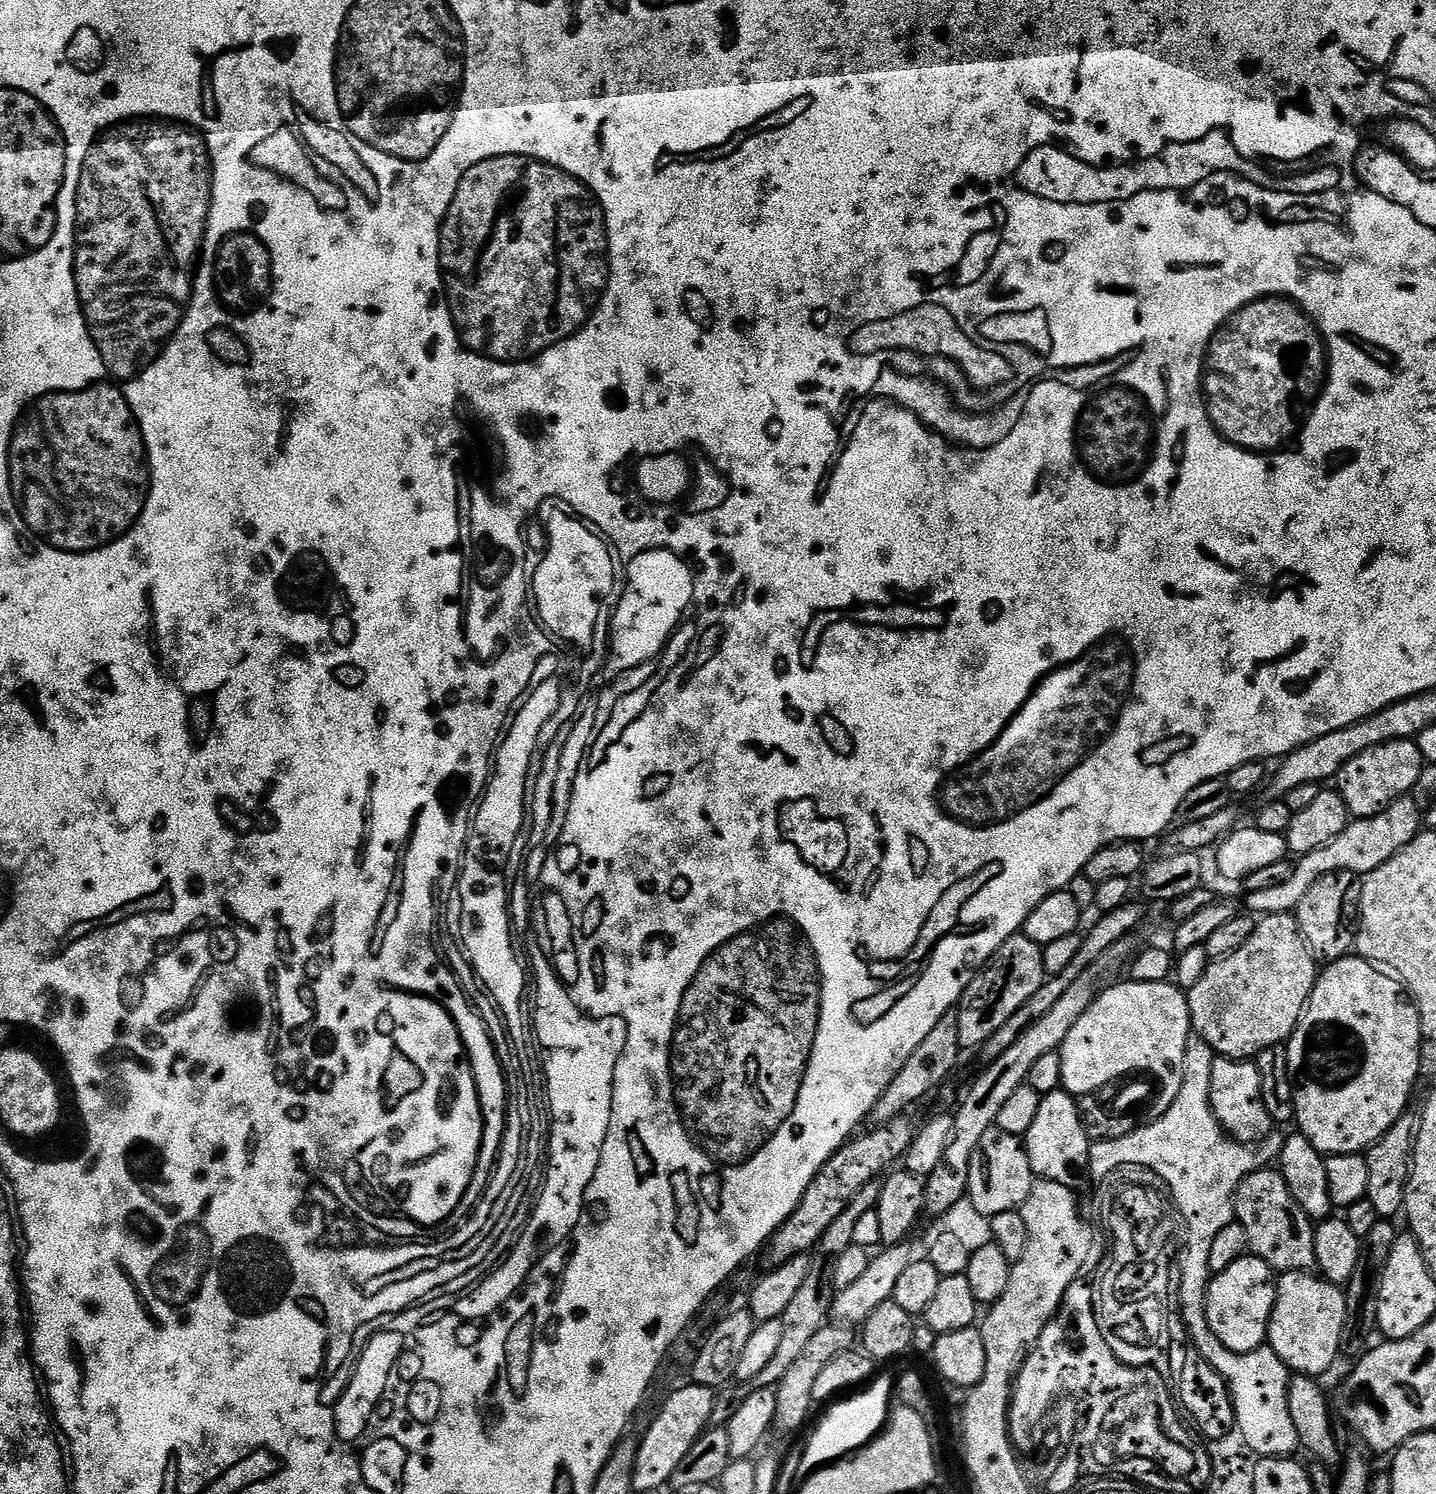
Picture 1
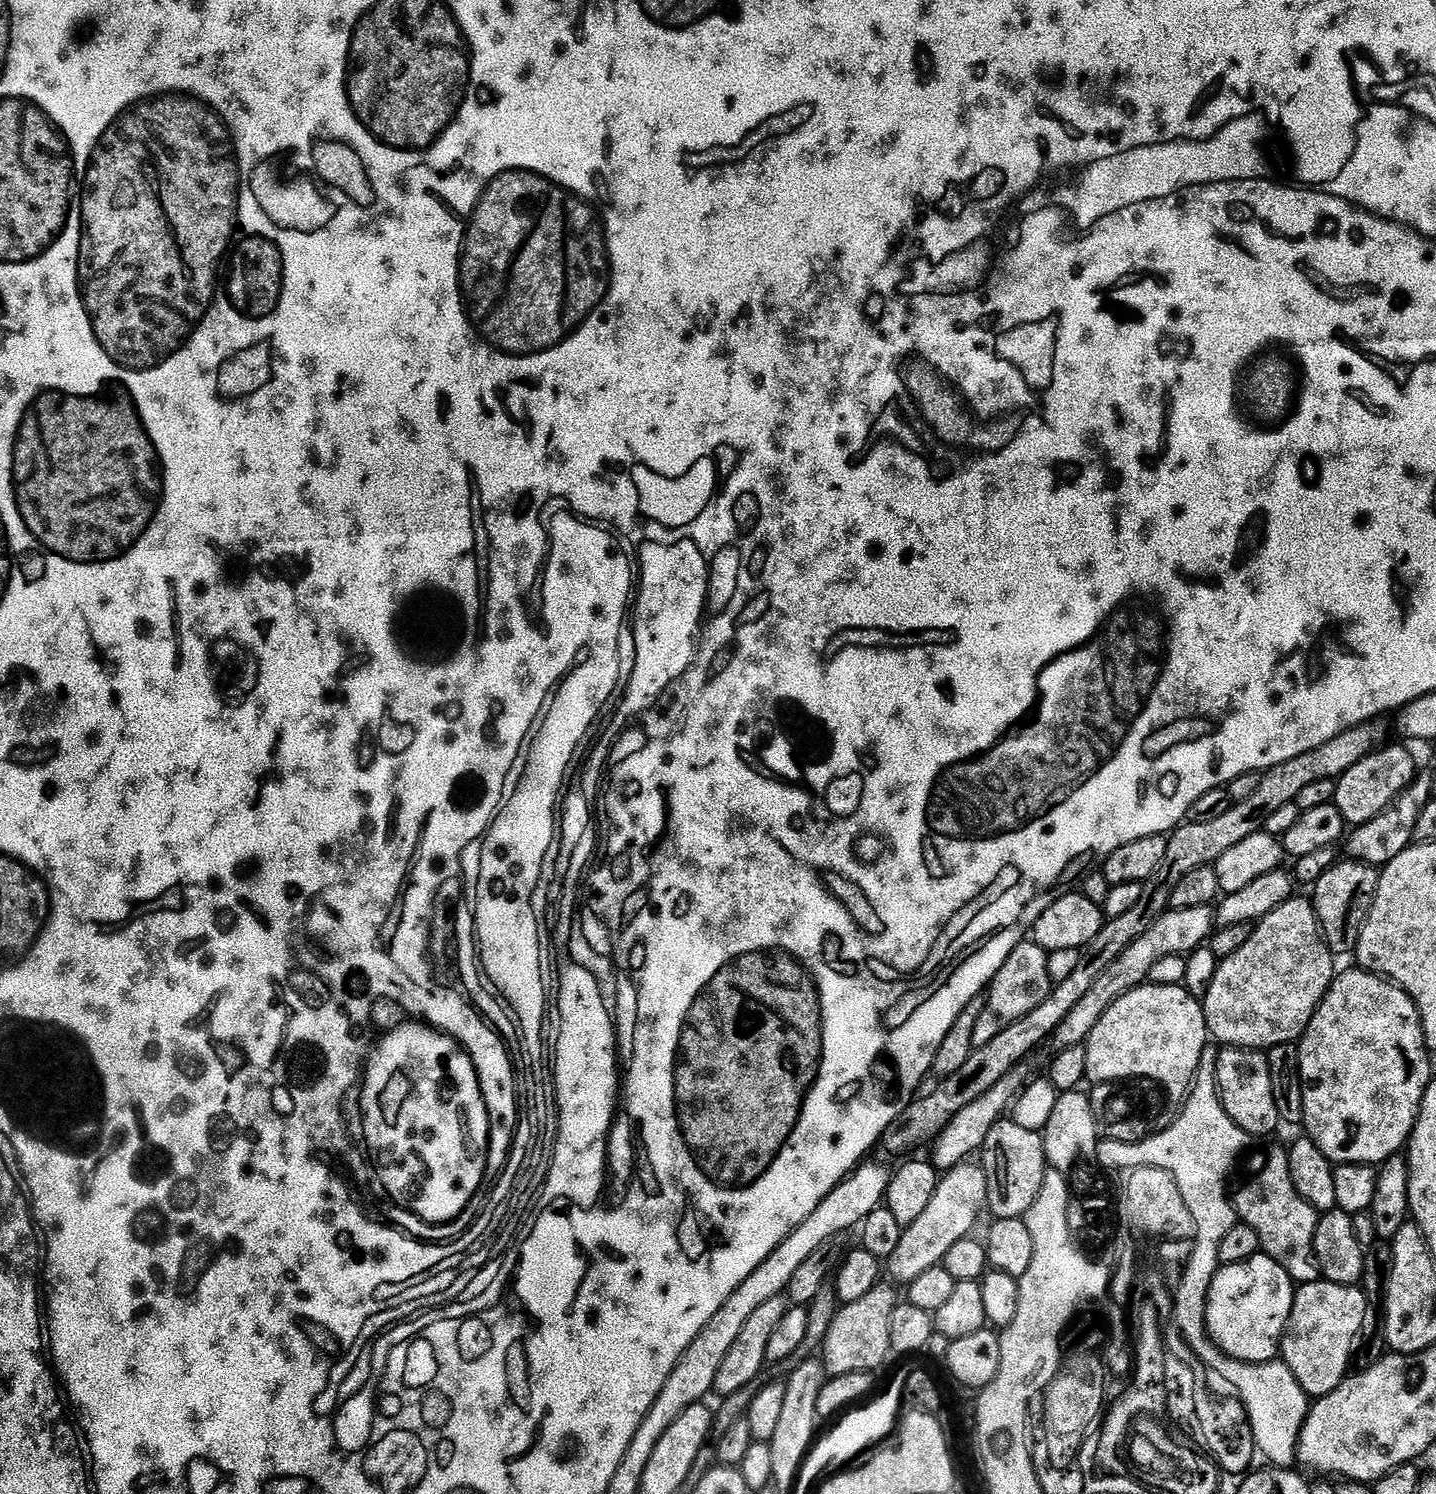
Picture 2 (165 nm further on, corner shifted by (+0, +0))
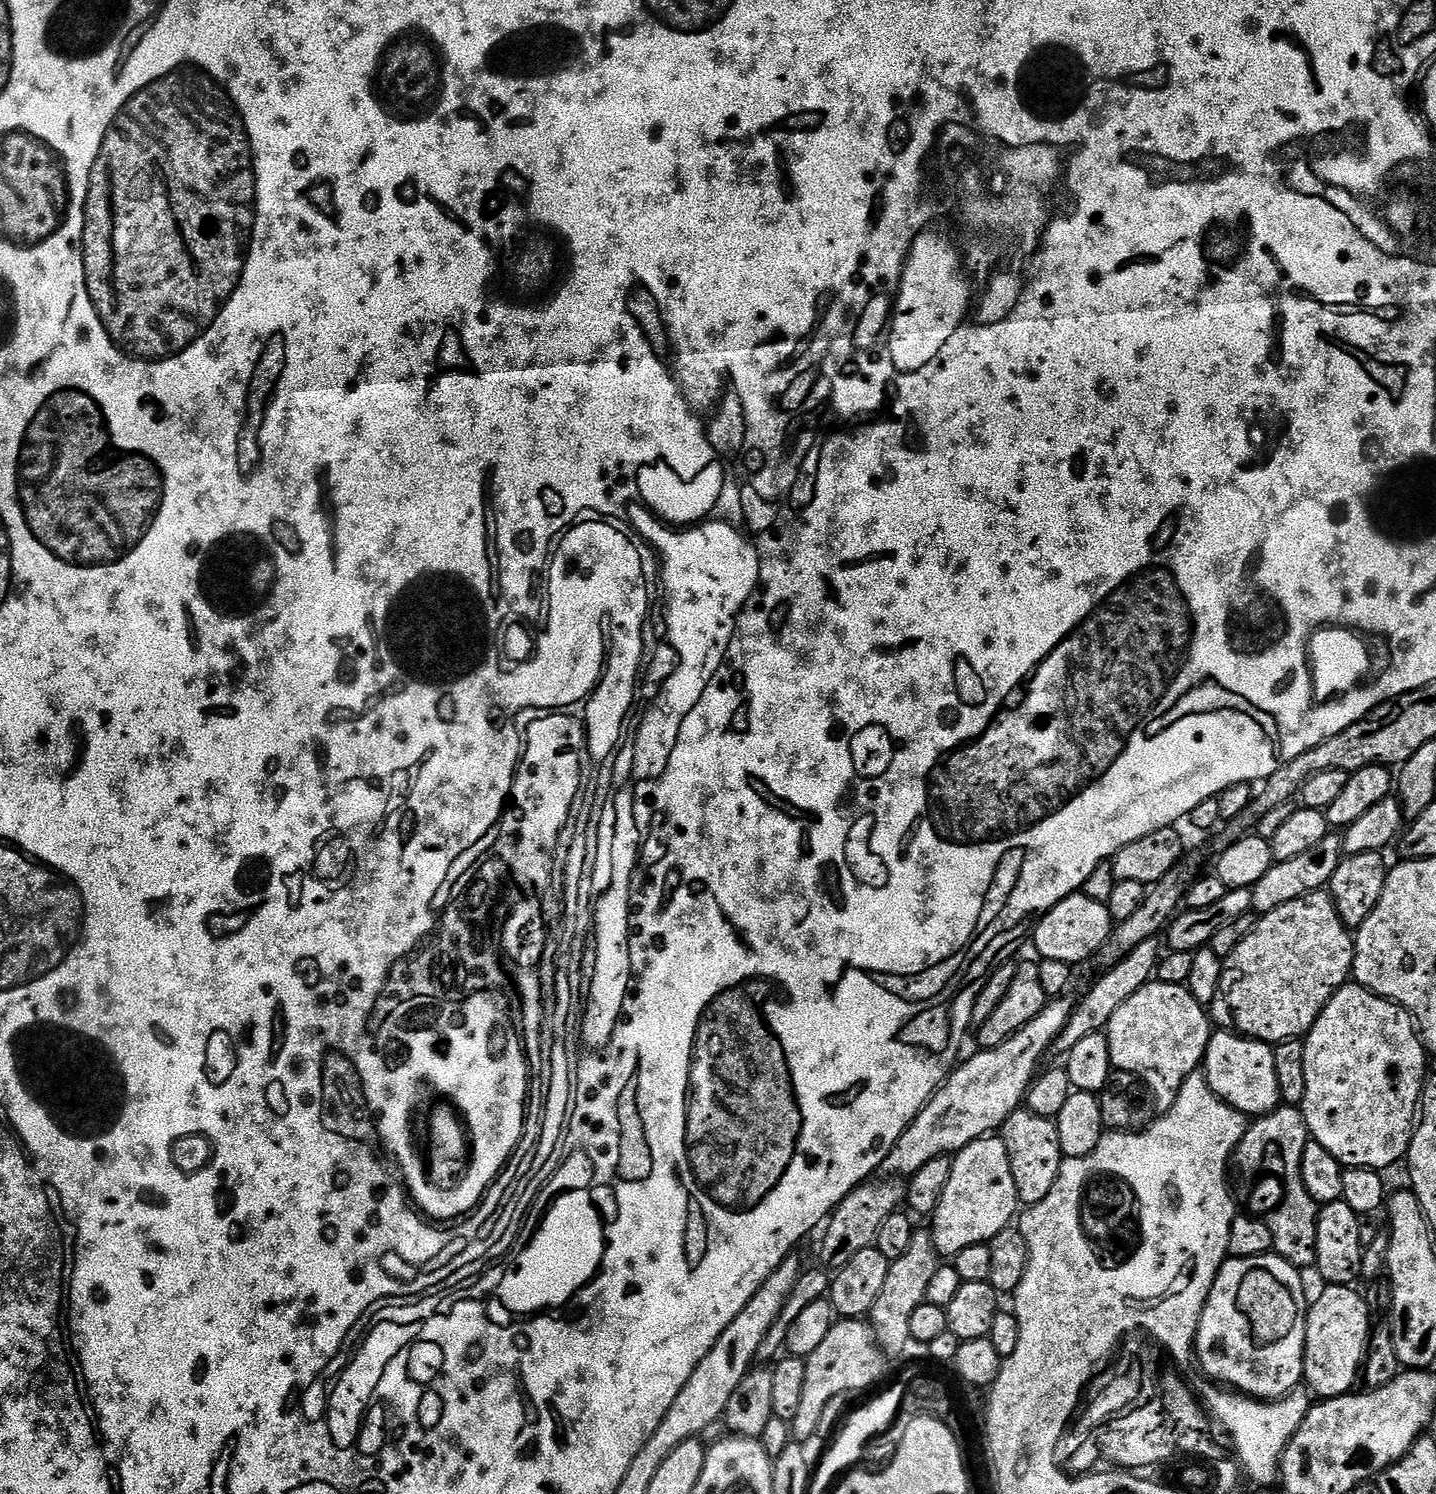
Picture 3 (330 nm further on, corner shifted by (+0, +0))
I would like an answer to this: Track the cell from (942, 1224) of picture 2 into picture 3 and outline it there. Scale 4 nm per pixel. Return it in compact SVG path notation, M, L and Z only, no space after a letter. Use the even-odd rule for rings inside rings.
M993 1134L970 1142L970 1146L955 1153L950 1183L930 1217L936 1251L941 1257L953 1258L966 1247L988 1244L1017 1219L1016 1208L1014 1174L1010 1174L1010 1154L1006 1154L1003 1139Z

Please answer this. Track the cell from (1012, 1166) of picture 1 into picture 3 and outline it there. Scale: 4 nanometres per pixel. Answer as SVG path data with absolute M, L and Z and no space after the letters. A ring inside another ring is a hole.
M1018 1110L1010 1114L1010 1118L1006 1118L1002 1139L1006 1146L1006 1154L1010 1154L1010 1174L1014 1174L1017 1201L1024 1206L1042 1202L1042 1198L1046 1198L1046 1194L1054 1190L1060 1164L1066 1158L1062 1142L1058 1138L1055 1119L1027 1110Z

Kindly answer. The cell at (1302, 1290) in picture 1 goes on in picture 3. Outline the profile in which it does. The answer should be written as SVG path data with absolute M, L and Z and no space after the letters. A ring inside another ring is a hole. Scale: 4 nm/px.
M1330 1284L1321 1289L1320 1297L1311 1301L1308 1310L1303 1383L1313 1397L1333 1400L1349 1395L1357 1387L1373 1323L1368 1301L1355 1292L1355 1287Z

